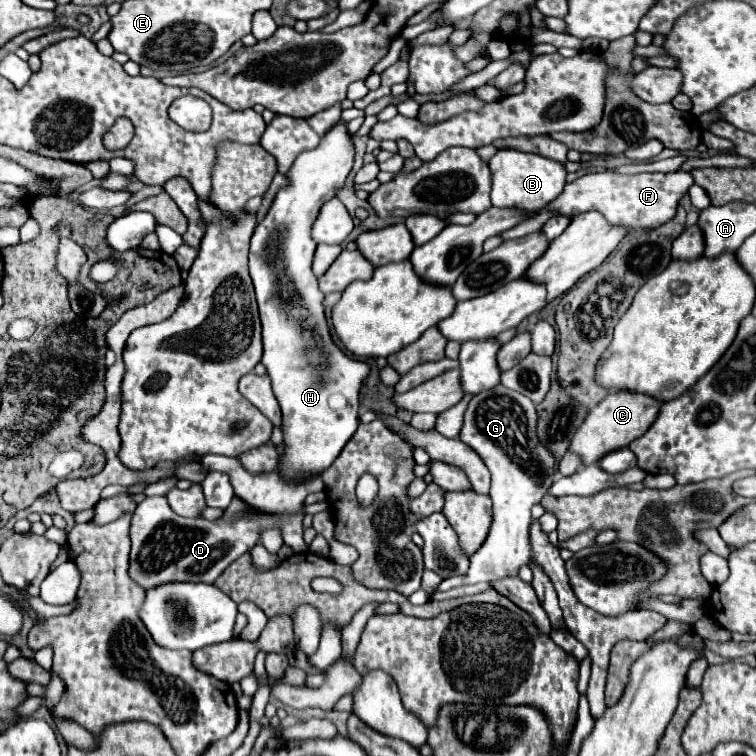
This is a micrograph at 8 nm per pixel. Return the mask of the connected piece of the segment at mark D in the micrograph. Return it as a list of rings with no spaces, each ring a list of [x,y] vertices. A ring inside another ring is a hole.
[[[164,496],[144,498],[138,504],[130,526],[130,576],[142,588],[152,588],[170,580],[204,580],[206,584],[214,584],[214,580],[224,572],[230,562],[250,552],[260,542],[260,534],[268,528],[278,528],[284,544],[290,546],[294,552],[306,552],[308,546],[303,539],[302,518],[302,512],[268,514],[254,510],[238,496],[232,498],[230,506],[218,520],[180,518],[172,512]]]

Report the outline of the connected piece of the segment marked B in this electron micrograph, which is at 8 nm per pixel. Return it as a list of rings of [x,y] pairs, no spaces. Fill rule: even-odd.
[[[502,150],[490,160],[492,168],[492,206],[496,208],[516,208],[526,214],[538,214],[552,200],[556,200],[566,186],[566,170],[554,160],[526,154],[518,150]]]

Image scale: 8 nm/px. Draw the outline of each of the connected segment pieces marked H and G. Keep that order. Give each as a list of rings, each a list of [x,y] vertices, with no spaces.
[[[340,120],[334,124],[320,140],[320,144],[312,150],[304,150],[292,168],[286,174],[288,186],[280,188],[274,196],[270,210],[264,220],[258,222],[252,236],[252,250],[248,256],[248,268],[256,290],[256,300],[260,308],[262,320],[262,342],[264,354],[262,364],[272,380],[274,396],[282,408],[282,428],[284,428],[284,450],[280,460],[280,474],[286,480],[304,480],[306,474],[324,472],[346,446],[346,442],[354,436],[360,420],[360,388],[370,372],[370,366],[362,360],[354,360],[346,356],[332,340],[326,316],[324,316],[324,294],[318,288],[316,276],[312,276],[312,256],[316,250],[316,242],[312,240],[312,224],[324,202],[336,196],[336,192],[344,186],[354,164],[354,142],[346,130],[346,122]]]
[[[502,384],[484,390],[470,400],[460,440],[480,454],[492,474],[490,498],[494,502],[494,520],[488,540],[482,544],[480,552],[472,556],[468,572],[442,580],[438,590],[446,592],[464,584],[496,582],[508,576],[518,576],[518,570],[530,562],[528,530],[532,522],[531,509],[548,492],[558,470],[554,454],[538,440],[536,424],[538,416],[534,404],[528,402],[526,396],[520,396]]]

